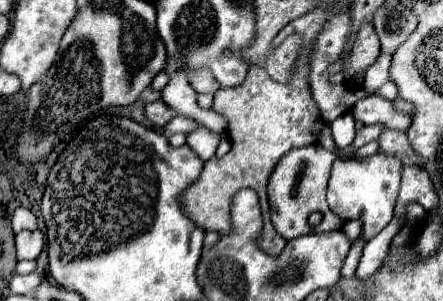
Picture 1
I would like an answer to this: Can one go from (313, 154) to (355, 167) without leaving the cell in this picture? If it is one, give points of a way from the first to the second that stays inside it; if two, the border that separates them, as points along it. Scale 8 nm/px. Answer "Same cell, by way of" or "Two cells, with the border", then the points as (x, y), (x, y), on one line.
Two cells, with the border (344, 222), (329, 209), (326, 200), (326, 190), (334, 162), (337, 159), (350, 158), (353, 155)

